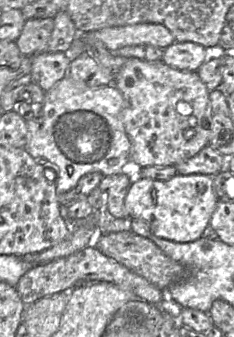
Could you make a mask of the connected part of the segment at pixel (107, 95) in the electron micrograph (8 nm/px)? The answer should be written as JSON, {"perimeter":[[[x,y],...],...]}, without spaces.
{"perimeter":[[[69,76],[57,82],[45,92],[39,115],[26,121],[27,142],[24,149],[43,165],[51,163],[58,167],[56,192],[58,196],[74,189],[85,174],[99,172],[103,176],[121,174],[122,167],[130,161],[131,143],[122,122],[123,96],[114,85],[89,88],[76,84]]]}

